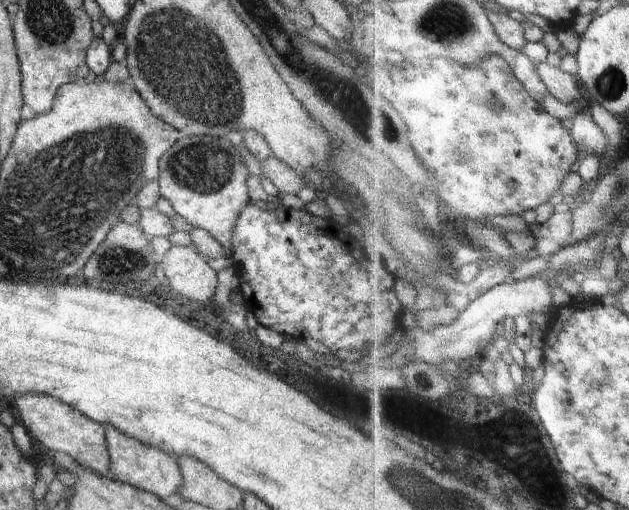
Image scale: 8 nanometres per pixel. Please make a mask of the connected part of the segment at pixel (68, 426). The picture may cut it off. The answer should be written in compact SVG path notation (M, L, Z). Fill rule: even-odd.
M26 393L16 398L17 420L42 448L68 454L82 467L99 475L110 472L110 459L104 427L71 406L45 394Z

